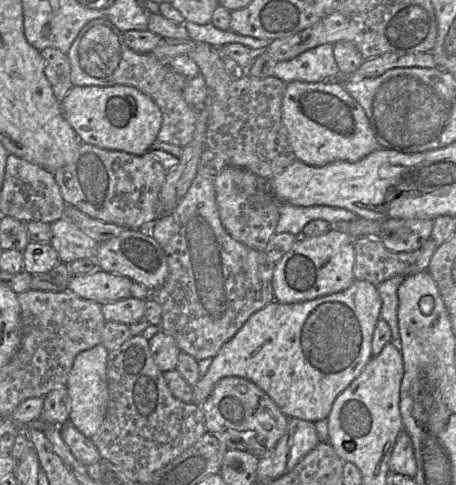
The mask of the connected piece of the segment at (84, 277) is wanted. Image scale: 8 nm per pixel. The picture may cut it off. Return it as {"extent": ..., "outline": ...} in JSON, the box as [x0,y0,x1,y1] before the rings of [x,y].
{"extent":[65,270,133,305],"outline":[[[96,270],[88,274],[73,275],[65,291],[104,305],[132,297],[132,284],[133,281],[127,277]]]}

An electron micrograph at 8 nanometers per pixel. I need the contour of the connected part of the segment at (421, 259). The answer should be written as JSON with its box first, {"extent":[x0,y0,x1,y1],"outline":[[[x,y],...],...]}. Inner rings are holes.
{"extent":[354,237,438,285],"outline":[[[377,237],[355,239],[354,276],[374,285],[398,275],[427,271],[438,246],[432,238],[412,252],[392,252]]]}

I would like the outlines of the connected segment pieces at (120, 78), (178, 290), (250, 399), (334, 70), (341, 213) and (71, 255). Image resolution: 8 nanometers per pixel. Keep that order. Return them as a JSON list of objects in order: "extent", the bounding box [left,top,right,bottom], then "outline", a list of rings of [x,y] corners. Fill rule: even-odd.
[{"extent":[67,18,198,148],"outline":[[[104,18],[88,22],[72,43],[67,56],[71,66],[73,86],[115,86],[135,87],[149,96],[162,113],[162,124],[156,141],[184,148],[192,142],[198,113],[184,99],[183,90],[173,88],[166,80],[167,62],[153,54],[138,53],[129,48],[121,32]]]},{"extent":[150,173,276,361],"outline":[[[198,173],[176,208],[159,216],[151,225],[150,235],[163,249],[168,263],[164,285],[151,295],[162,307],[160,330],[173,336],[180,350],[197,361],[214,358],[251,315],[275,300],[273,274],[276,264],[265,251],[239,243],[226,231],[220,220],[213,179]]]},{"extent":[201,376,289,458],"outline":[[[231,376],[221,379],[201,404],[205,427],[228,449],[249,452],[258,458],[274,449],[283,437],[289,418],[273,399],[250,380]]]},{"extent":[273,44,342,83],"outline":[[[323,44],[291,60],[279,61],[274,68],[273,76],[285,83],[292,81],[339,82],[342,75],[334,59],[333,48],[334,44]]]},{"extent":[275,204,358,237],"outline":[[[283,204],[275,232],[276,234],[289,233],[300,237],[303,236],[304,227],[314,220],[325,220],[331,225],[336,225],[358,218],[354,212],[342,208],[330,206],[300,207]]]},{"extent":[50,218,98,264],"outline":[[[66,218],[51,224],[52,237],[50,244],[56,250],[59,260],[70,264],[79,259],[93,259],[98,243],[86,235]]]}]

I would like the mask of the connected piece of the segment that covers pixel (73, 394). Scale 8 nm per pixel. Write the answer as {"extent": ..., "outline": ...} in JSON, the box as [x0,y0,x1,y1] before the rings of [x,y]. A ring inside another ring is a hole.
{"extent":[65,344,109,438],"outline":[[[102,344],[80,352],[74,359],[65,385],[71,400],[69,421],[87,438],[92,438],[97,433],[106,414],[108,354],[109,351]]]}

